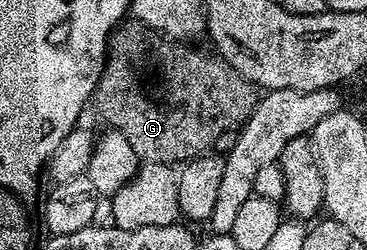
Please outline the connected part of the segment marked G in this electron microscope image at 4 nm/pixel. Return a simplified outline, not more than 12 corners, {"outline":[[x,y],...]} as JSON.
{"outline":[[145,23],[108,39],[94,107],[144,163],[180,165],[257,88]]}

